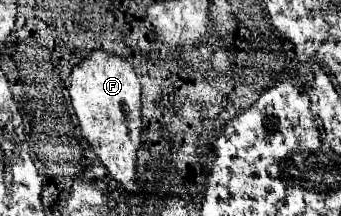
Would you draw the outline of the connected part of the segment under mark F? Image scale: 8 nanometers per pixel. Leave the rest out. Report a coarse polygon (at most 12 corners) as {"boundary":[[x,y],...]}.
{"boundary":[[94,51],[72,69],[82,137],[136,193],[140,81]]}

